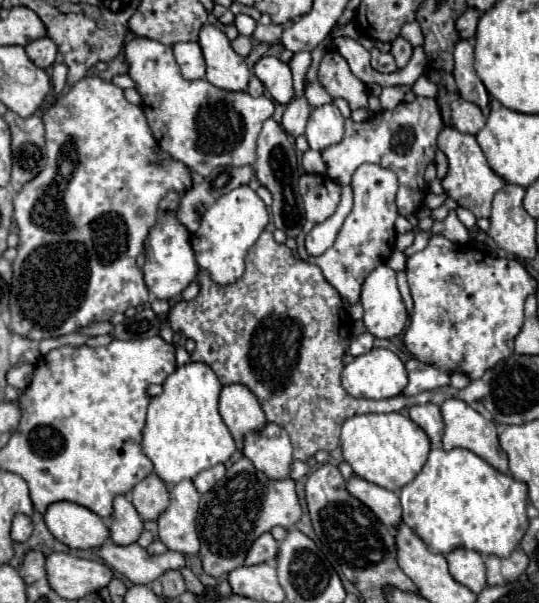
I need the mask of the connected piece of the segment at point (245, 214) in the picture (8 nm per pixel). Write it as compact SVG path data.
M247 186L235 188L221 196L213 206L209 206L203 214L201 226L195 232L195 238L191 236L195 260L199 268L207 270L217 284L231 284L237 280L245 270L245 254L255 244L259 234L265 230L269 222L269 212L263 200Z

